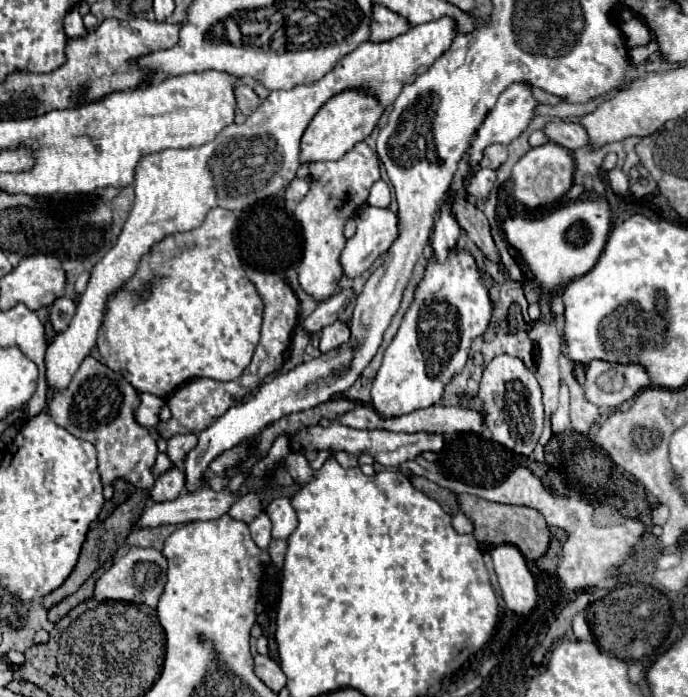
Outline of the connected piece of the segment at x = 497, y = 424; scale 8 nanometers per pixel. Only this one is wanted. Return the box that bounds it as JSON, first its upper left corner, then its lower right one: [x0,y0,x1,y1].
[478,357,544,457]

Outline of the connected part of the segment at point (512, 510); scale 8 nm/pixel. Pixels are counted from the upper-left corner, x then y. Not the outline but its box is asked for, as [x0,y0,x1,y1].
[458,493,550,559]

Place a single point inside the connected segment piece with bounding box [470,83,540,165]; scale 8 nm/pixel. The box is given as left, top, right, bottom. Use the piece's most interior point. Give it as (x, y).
(516, 107)

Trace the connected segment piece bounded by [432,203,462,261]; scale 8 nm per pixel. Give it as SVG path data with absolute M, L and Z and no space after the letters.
M450 203L442 205L440 209L440 219L436 223L436 229L434 229L434 253L438 257L438 261L444 261L448 251L456 245L458 241L458 235L460 235L460 225L456 223L452 211L450 211Z

